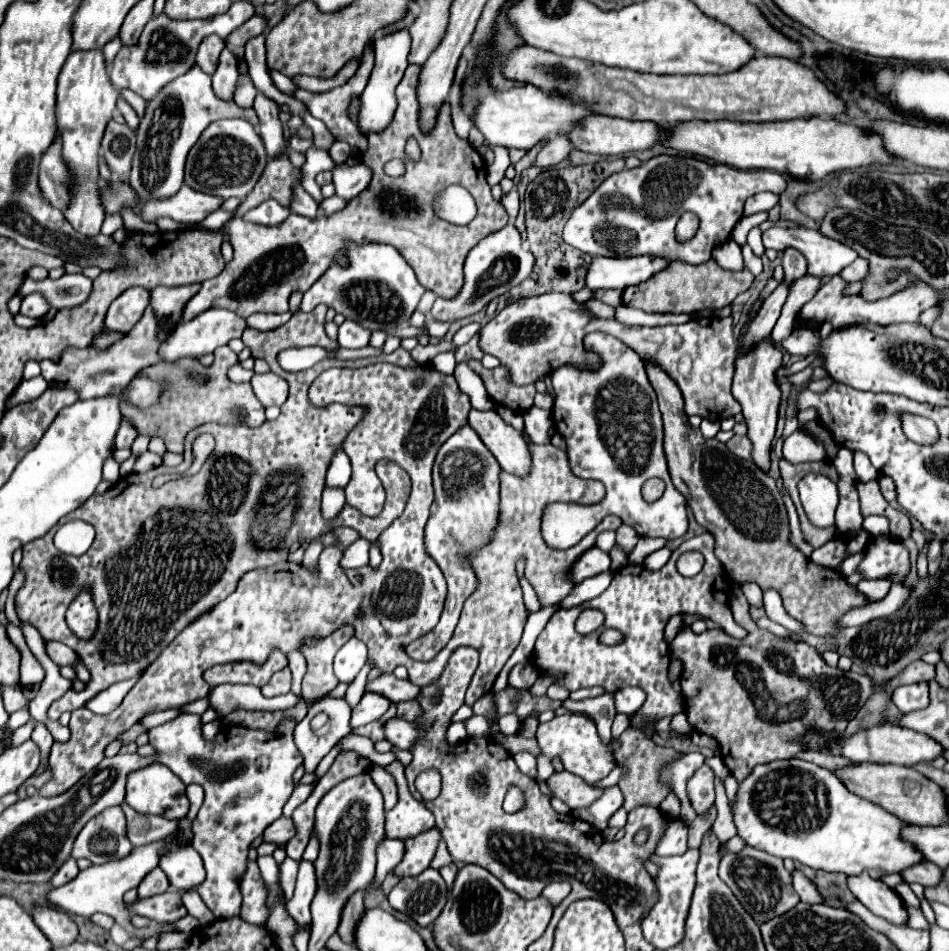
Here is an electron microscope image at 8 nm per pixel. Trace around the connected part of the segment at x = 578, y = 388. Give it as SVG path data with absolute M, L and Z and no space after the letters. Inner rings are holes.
M590 333L584 337L584 349L592 351L600 357L600 367L594 371L588 369L576 369L576 365L562 365L554 371L552 389L556 393L552 415L554 425L560 435L564 435L568 443L568 459L572 471L582 479L598 479L606 487L606 497L596 505L568 505L568 503L554 503L546 507L544 521L542 521L542 535L550 547L556 549L568 549L576 545L586 533L590 533L600 519L604 519L610 513L616 513L626 525L634 527L640 537L662 537L666 541L684 537L688 531L688 515L686 515L686 497L672 485L666 457L662 449L662 415L658 411L656 393L646 377L644 363L638 357L636 351L632 351L628 345L624 345L620 339L608 335L608 333ZM650 477L660 477L666 483L664 495L648 503L642 499L642 485Z

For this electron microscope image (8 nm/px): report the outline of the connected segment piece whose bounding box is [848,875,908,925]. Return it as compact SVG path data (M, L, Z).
M856 875L848 879L848 887L856 899L862 901L874 915L884 917L894 925L908 923L908 911L900 901L900 895L884 881L876 881L868 875Z

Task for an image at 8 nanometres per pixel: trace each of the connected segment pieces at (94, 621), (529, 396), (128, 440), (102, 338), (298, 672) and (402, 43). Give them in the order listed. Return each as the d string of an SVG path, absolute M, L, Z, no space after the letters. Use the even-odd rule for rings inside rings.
M82 591L68 607L66 611L66 623L72 629L72 633L80 639L88 639L94 635L98 625L98 613L92 603L90 591Z
M470 359L468 367L474 369L482 377L486 391L494 399L494 403L504 405L512 409L514 413L526 413L534 405L536 387L534 385L522 385L522 387L512 385L508 381L508 371L502 365L496 369L486 369L482 367L478 359Z
M122 419L122 425L116 435L116 449L130 449L134 439L136 439L136 429L126 419Z
M104 327L100 333L96 333L96 337L94 337L90 347L92 349L108 349L110 345L114 345L116 341L120 341L124 337L126 337L124 333L116 333L116 331L110 331L108 327Z
M288 653L288 661L290 661L290 671L292 671L291 692L300 695L300 685L302 685L304 671L306 671L304 655L302 653Z
M400 29L394 33L388 33L380 39L374 41L374 51L376 51L376 63L370 75L370 81L364 89L364 93L360 95L360 131L362 133L370 133L370 131L382 131L394 117L396 111L396 95L394 89L400 83L400 79L404 77L404 71L408 67L408 53L410 53L410 43L412 37L408 33L408 29Z

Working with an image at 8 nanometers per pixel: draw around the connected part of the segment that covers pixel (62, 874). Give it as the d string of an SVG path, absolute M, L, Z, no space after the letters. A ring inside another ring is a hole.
M68 859L58 871L56 871L56 875L54 875L54 879L50 881L50 885L52 887L60 887L60 885L64 885L64 883L68 883L70 879L74 879L76 875L78 875L78 865L76 865L76 861L74 859Z

